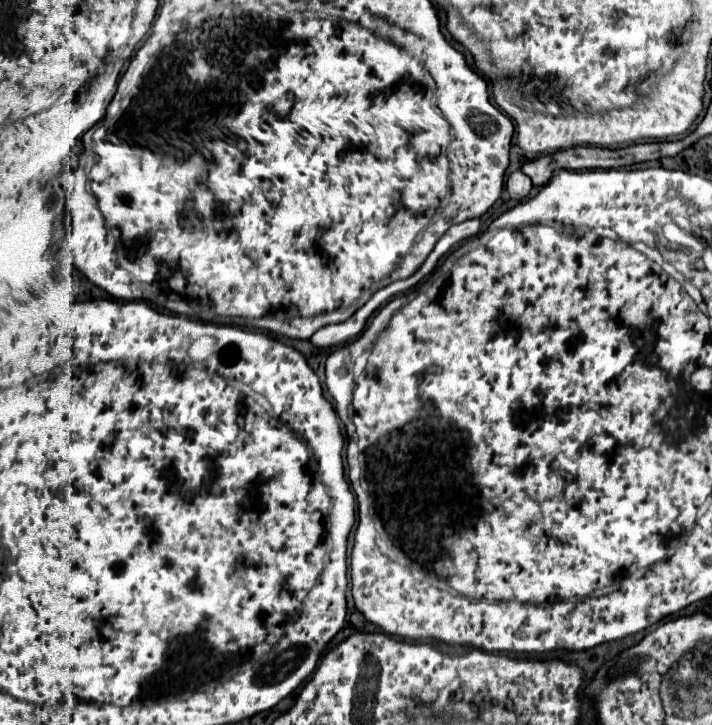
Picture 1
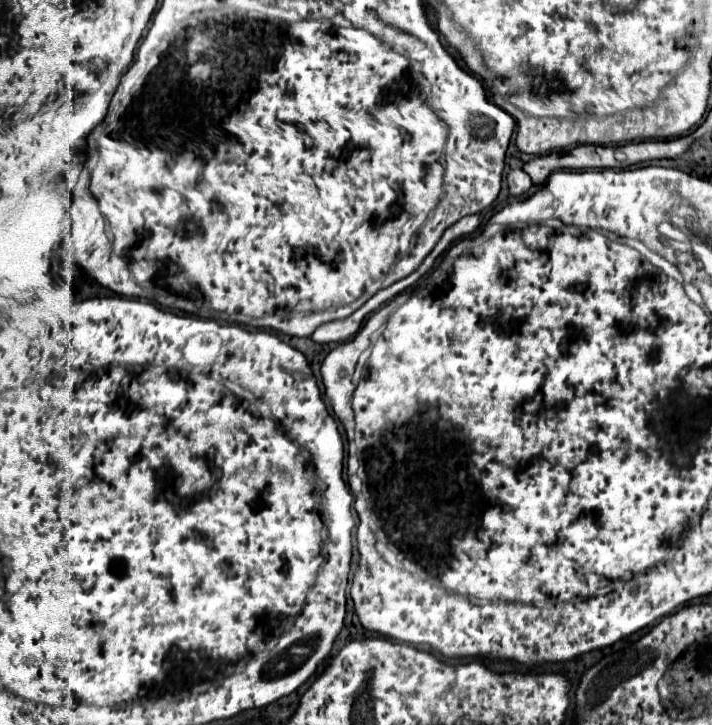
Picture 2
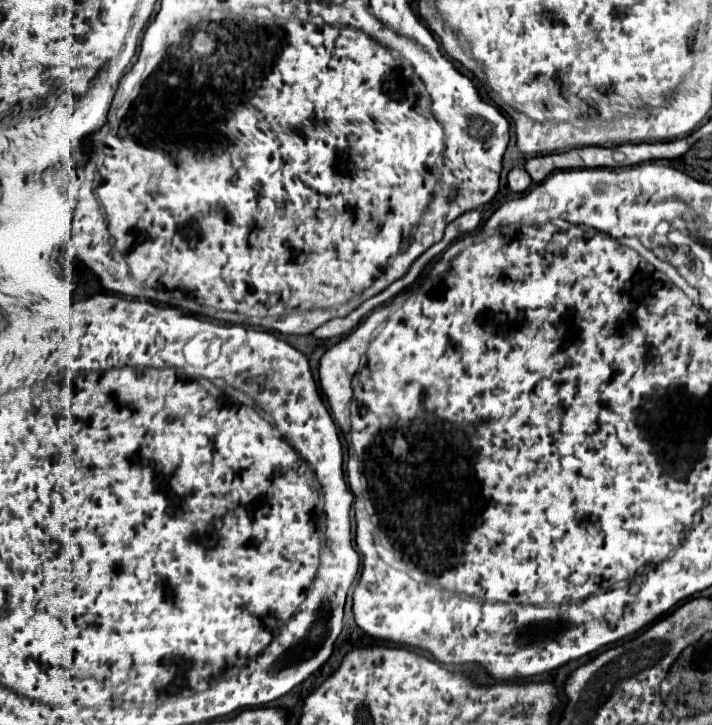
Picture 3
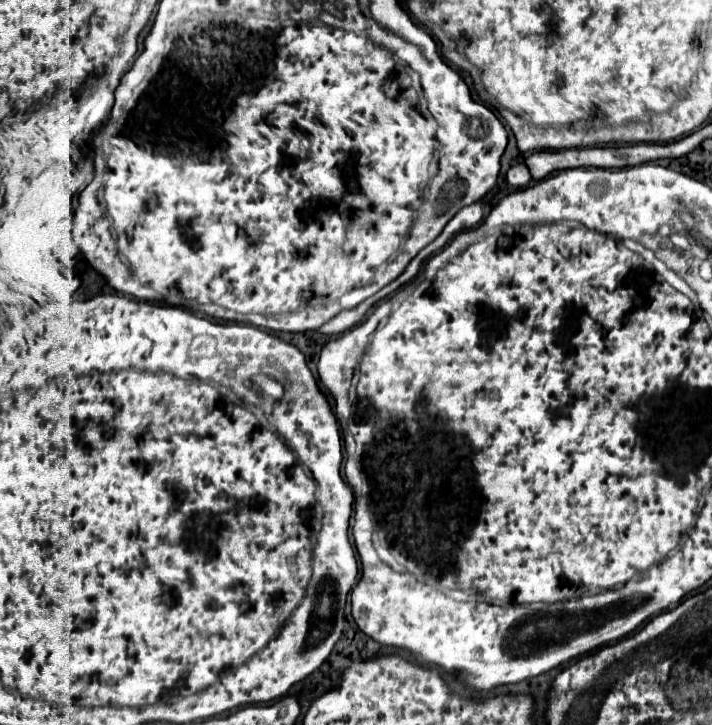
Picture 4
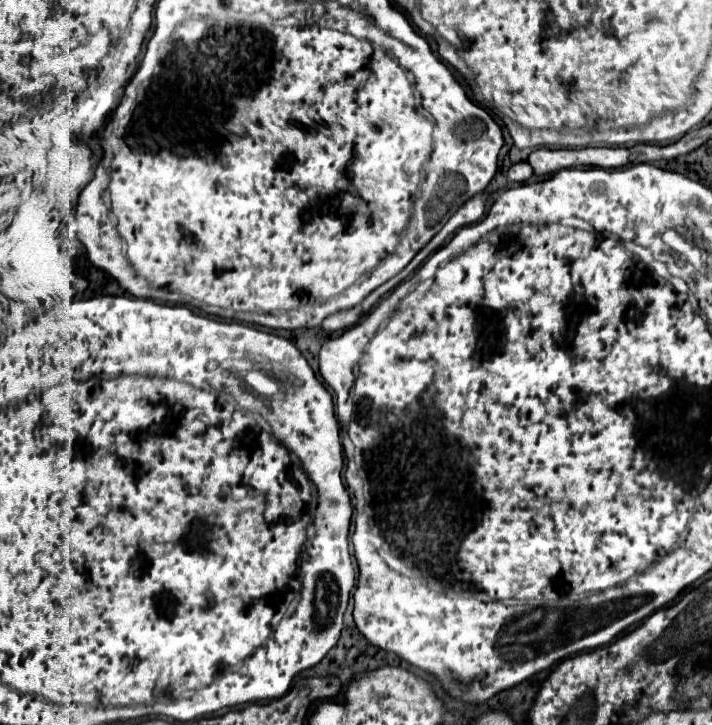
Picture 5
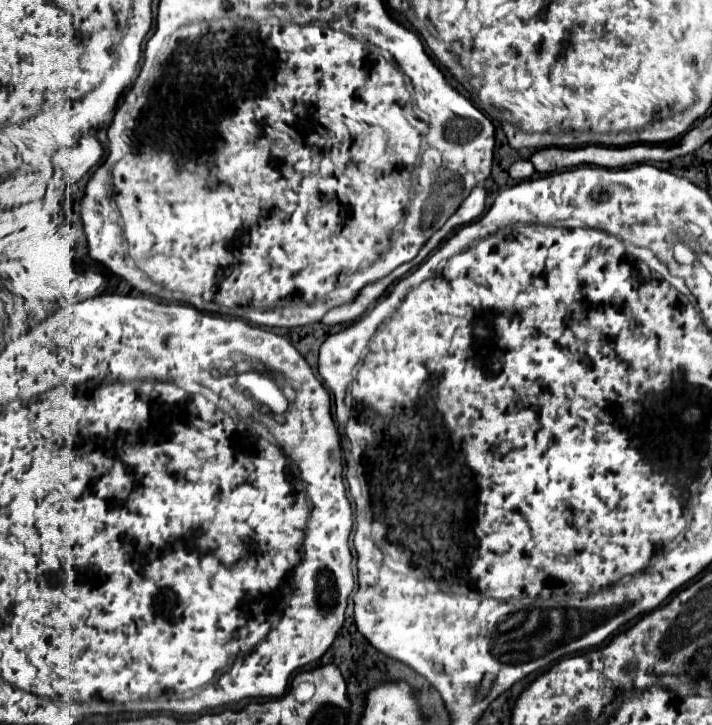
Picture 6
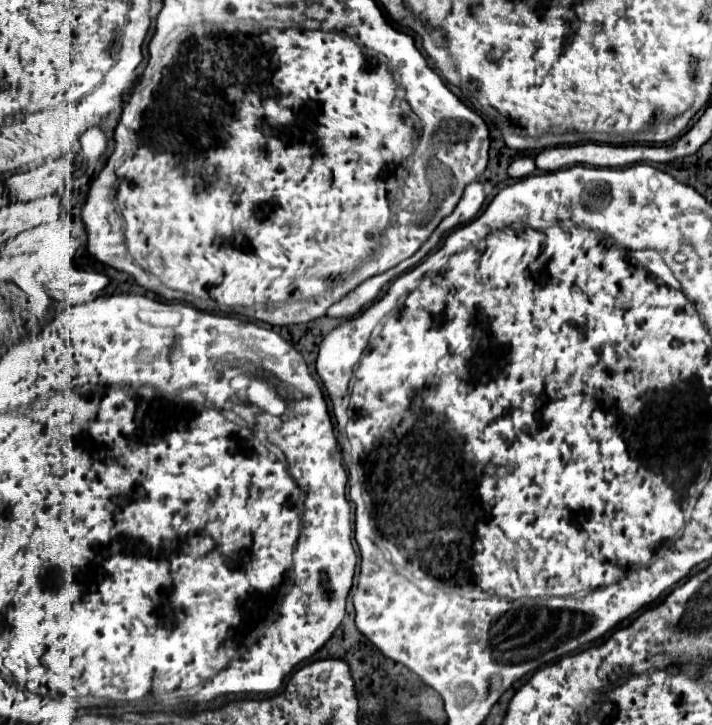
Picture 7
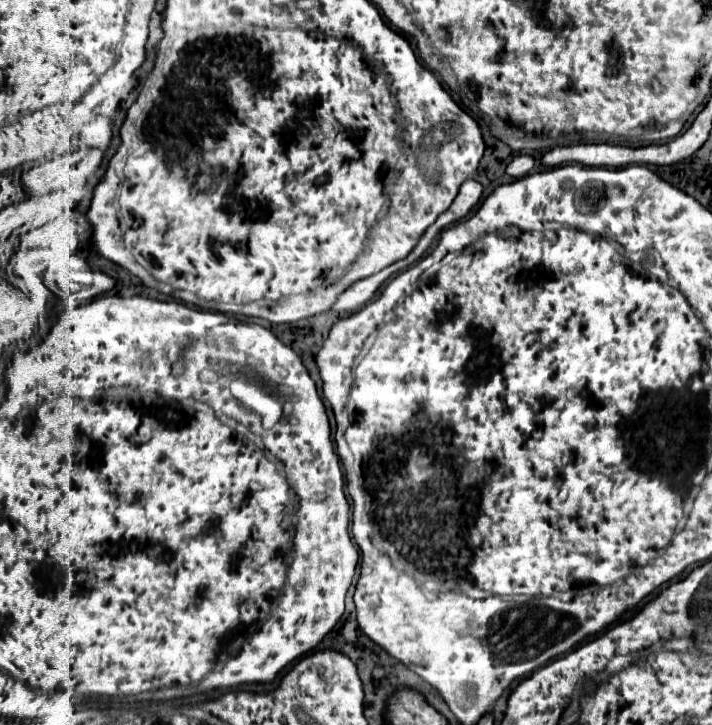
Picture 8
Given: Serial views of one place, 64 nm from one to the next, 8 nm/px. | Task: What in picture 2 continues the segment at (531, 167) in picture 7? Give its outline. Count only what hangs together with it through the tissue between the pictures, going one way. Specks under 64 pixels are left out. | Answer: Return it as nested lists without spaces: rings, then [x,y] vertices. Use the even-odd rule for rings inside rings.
[[[512,170],[508,174],[508,188],[510,188],[512,196],[520,196],[520,194],[528,192],[530,186],[532,186],[532,180],[524,170]]]

